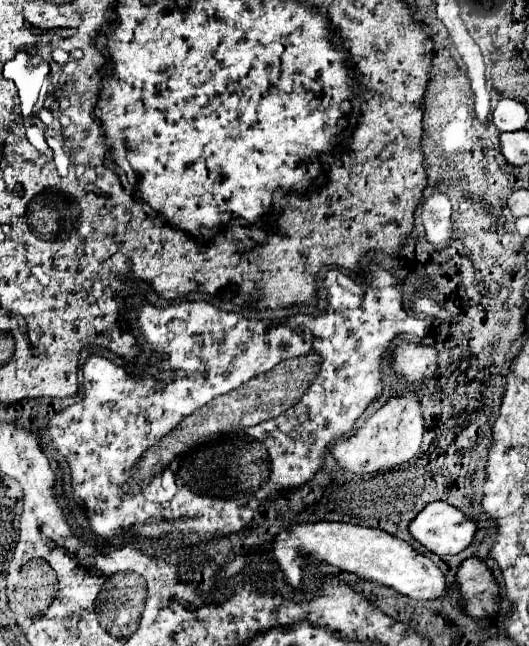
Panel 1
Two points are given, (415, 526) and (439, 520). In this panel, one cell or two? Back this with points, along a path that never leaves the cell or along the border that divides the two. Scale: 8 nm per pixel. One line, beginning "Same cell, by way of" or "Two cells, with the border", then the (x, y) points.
Same cell, by way of (427, 525)

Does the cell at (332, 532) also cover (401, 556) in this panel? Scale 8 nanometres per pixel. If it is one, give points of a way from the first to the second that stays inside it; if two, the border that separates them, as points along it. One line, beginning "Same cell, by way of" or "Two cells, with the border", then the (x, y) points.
Same cell, by way of (364, 559)

